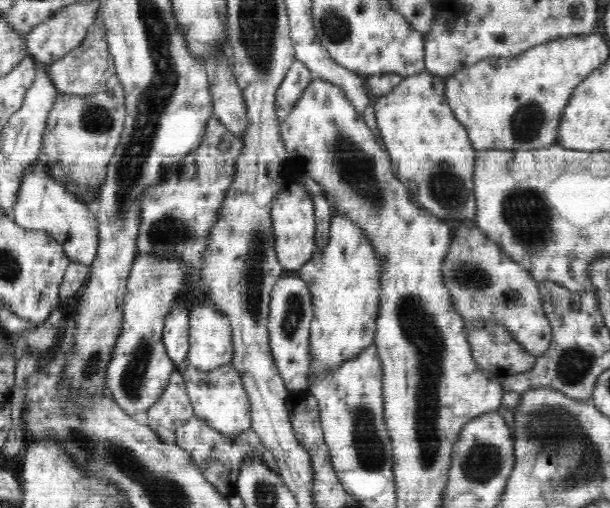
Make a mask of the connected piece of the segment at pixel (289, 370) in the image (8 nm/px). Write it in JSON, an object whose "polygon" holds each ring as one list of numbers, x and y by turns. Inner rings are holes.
{"polygon":[[298,276,279,278,273,286,269,302,269,345,278,372,290,393,308,391,310,377,310,330,313,302,307,282]]}

